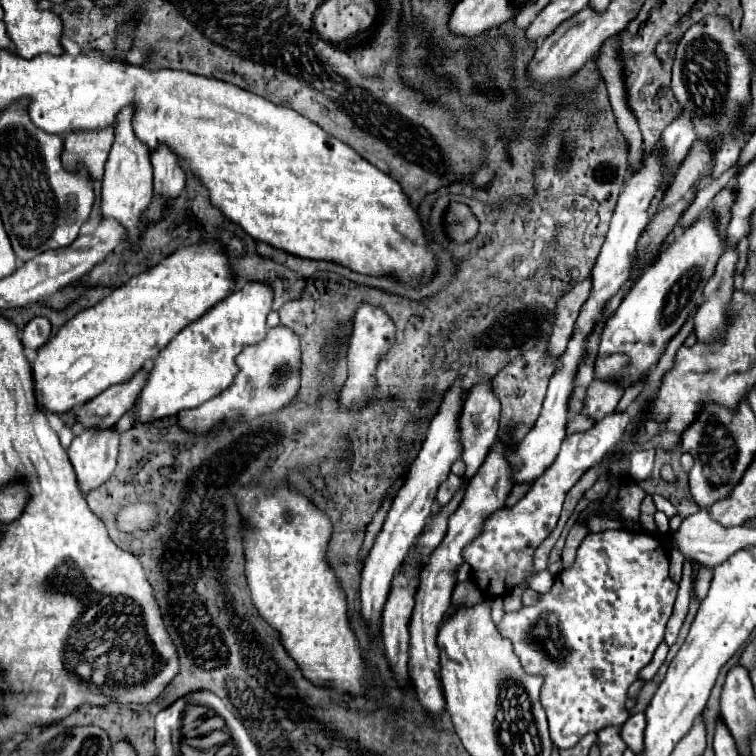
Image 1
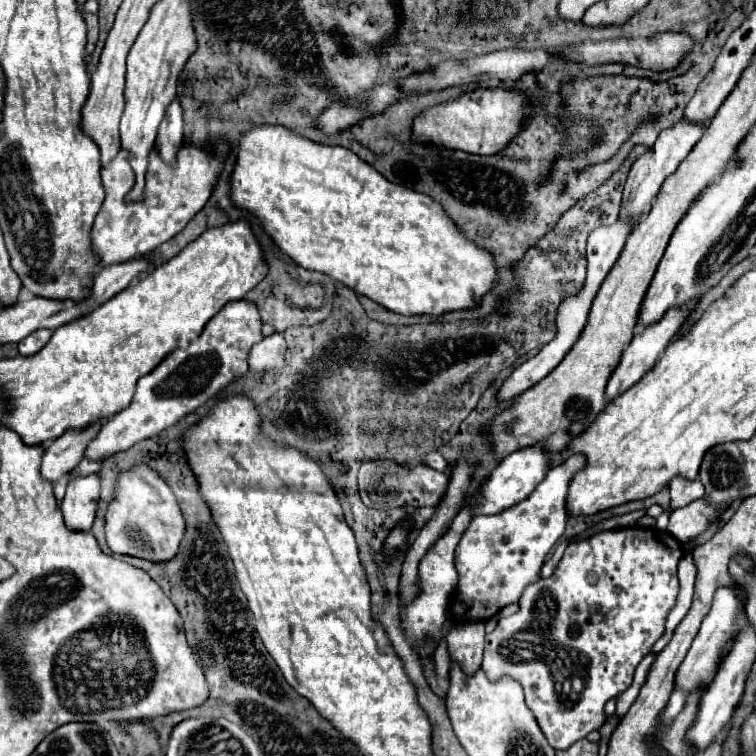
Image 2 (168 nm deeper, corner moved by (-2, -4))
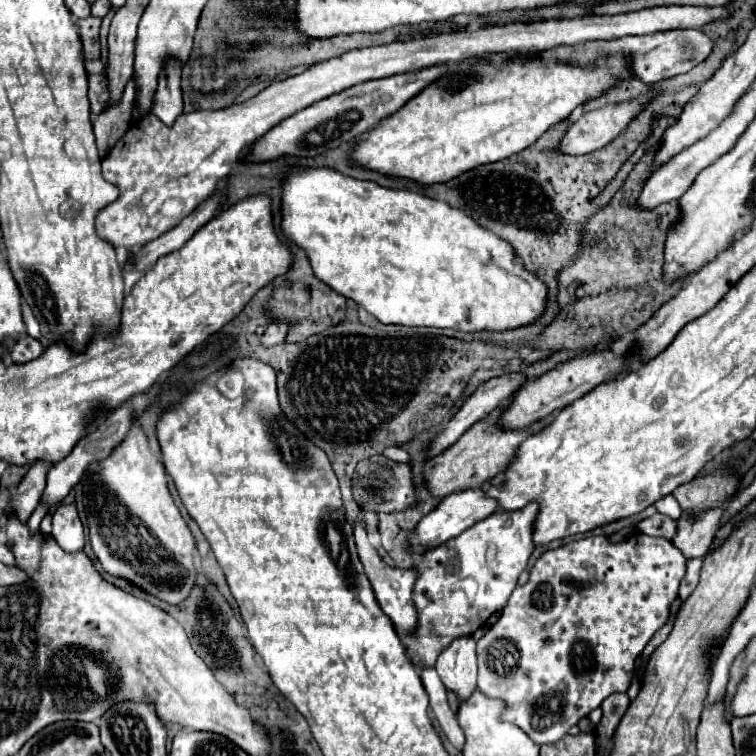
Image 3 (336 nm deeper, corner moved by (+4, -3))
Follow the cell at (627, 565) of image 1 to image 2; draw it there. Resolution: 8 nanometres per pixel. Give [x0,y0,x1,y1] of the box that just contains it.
[482,526,682,750]

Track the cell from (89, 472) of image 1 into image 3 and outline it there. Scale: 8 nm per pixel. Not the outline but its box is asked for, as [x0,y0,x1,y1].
[52,501,84,551]

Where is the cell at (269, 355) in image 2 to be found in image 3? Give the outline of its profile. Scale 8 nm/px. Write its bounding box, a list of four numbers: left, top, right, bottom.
[260,323,286,347]

